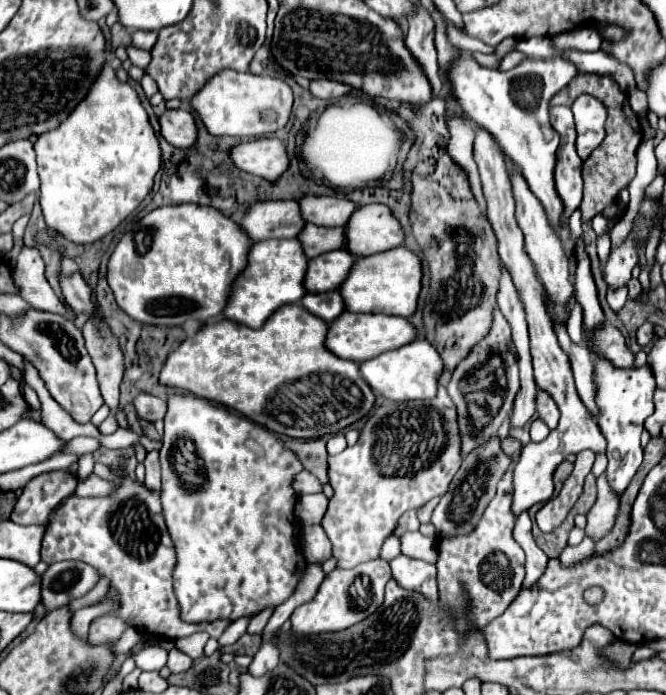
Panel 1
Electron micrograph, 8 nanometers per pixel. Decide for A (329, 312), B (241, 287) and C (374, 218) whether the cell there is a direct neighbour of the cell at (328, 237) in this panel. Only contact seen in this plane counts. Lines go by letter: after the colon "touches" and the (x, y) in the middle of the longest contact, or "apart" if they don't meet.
A: apart
B: touches (302, 248)
C: touches (343, 237)

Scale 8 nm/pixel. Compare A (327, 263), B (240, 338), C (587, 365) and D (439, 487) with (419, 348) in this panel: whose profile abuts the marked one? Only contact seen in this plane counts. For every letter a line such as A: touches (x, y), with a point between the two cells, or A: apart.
A: apart
B: touches (366, 382)
C: apart
D: touches (412, 399)

